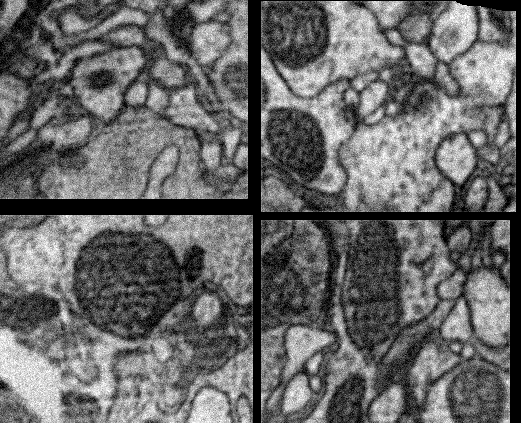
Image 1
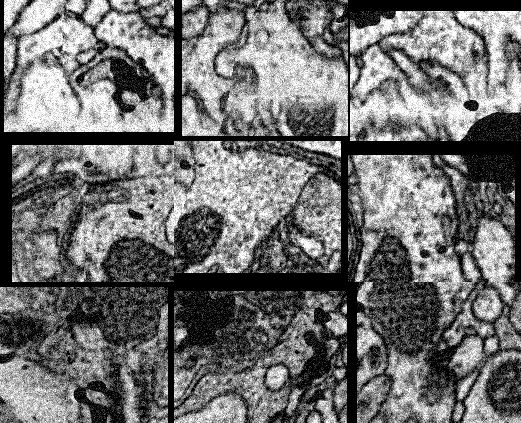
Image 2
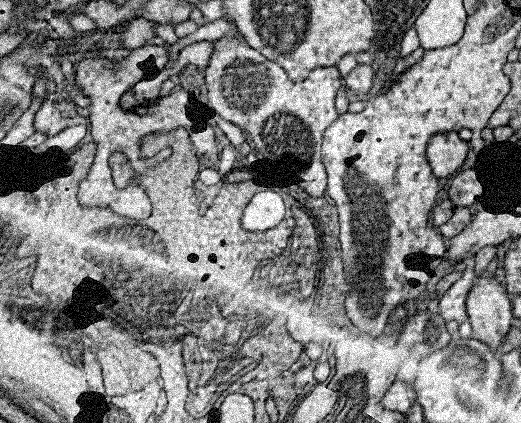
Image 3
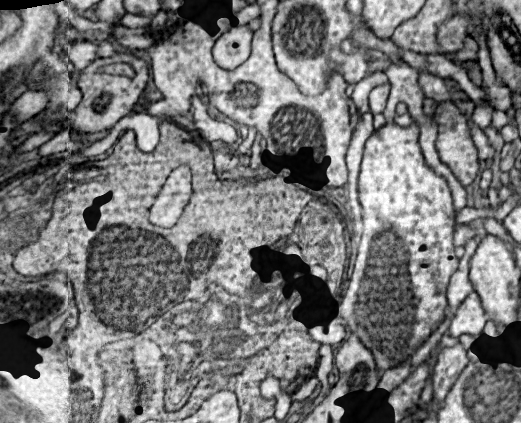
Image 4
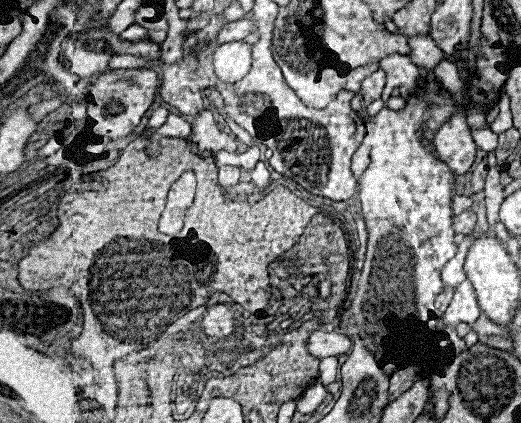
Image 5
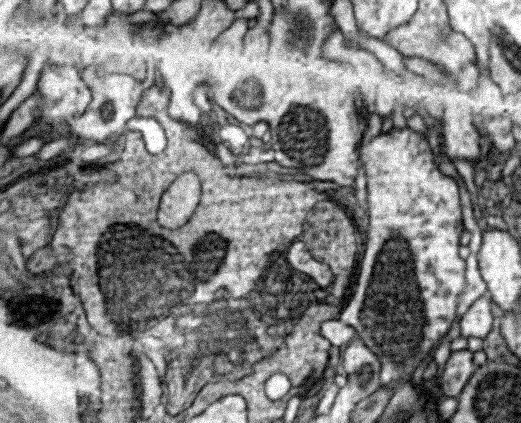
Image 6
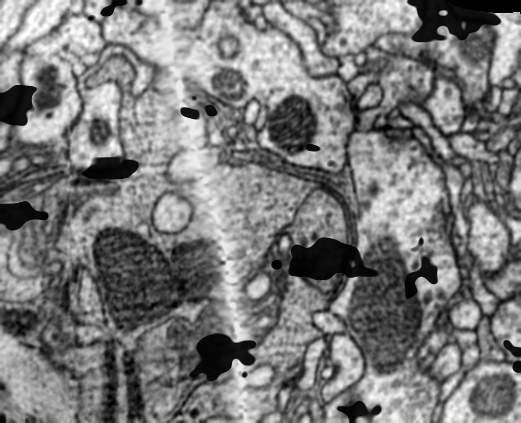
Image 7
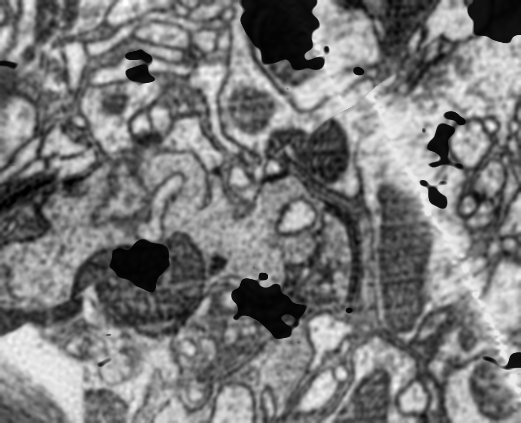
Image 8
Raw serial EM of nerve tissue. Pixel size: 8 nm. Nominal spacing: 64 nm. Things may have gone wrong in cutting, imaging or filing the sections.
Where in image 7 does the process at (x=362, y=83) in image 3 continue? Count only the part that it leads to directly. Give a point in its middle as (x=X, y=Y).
(x=372, y=98)

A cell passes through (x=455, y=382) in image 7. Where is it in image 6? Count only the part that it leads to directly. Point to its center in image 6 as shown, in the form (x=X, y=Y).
(x=446, y=406)

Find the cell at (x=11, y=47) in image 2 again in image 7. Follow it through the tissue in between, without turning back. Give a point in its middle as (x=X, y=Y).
(x=5, y=69)

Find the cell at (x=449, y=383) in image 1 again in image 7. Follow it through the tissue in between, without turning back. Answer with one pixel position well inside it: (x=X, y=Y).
(x=490, y=420)

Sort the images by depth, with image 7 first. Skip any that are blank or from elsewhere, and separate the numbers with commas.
7, 2, 6, 4, 5, 1, 8, 3

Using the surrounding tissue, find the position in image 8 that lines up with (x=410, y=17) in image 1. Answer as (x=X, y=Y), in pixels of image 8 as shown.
(x=400, y=17)

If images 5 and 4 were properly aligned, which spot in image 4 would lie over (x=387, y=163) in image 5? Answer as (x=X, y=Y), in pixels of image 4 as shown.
(x=392, y=174)

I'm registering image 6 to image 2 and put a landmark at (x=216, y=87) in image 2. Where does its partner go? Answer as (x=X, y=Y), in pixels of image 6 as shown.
(x=225, y=73)

